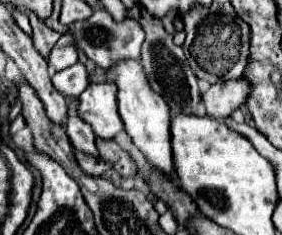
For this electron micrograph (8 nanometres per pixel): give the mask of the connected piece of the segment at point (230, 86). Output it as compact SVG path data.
M241 78L239 82L219 82L201 94L201 102L211 118L225 118L239 108L249 94L249 84Z

